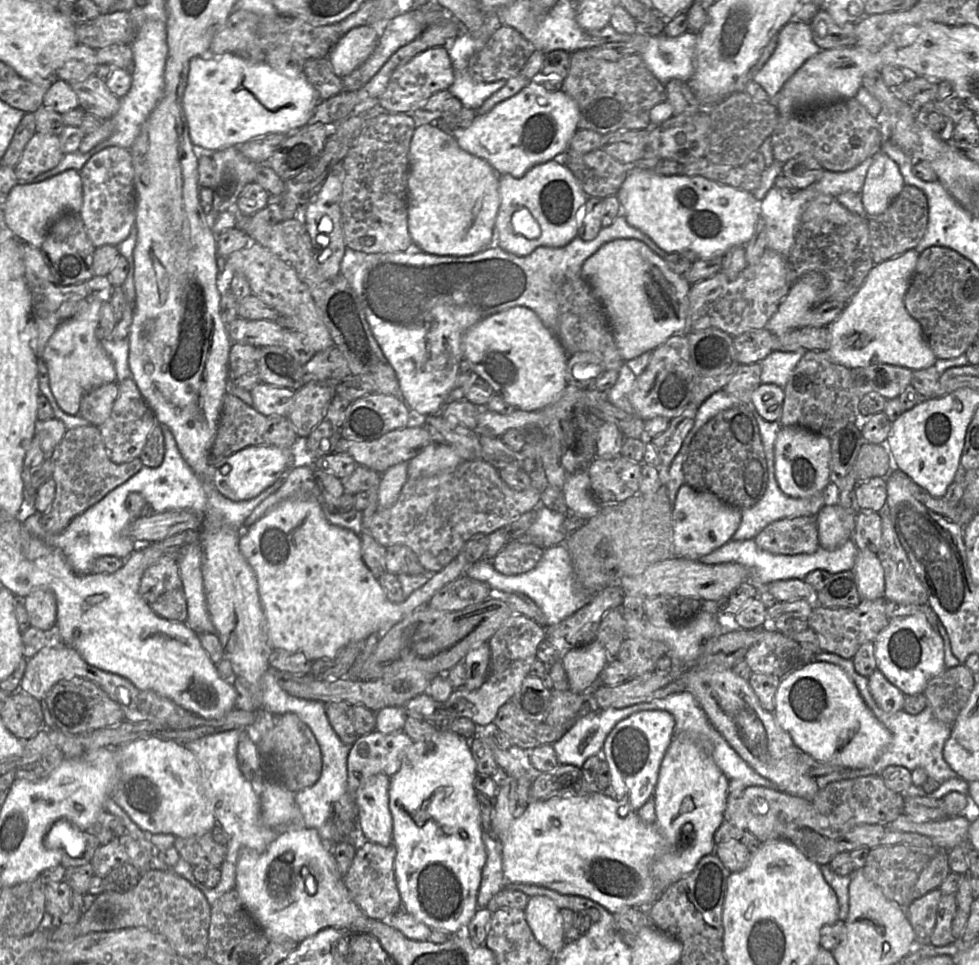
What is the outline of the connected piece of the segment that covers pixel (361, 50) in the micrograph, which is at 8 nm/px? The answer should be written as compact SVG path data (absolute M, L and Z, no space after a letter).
M361 25L348 31L327 56L334 73L340 78L350 75L372 55L378 41L378 34L370 25Z

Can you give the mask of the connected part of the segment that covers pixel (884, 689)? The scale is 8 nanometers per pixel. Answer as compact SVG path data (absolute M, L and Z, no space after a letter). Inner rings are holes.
M878 669L868 676L868 687L874 701L883 711L895 713L904 709L906 696Z

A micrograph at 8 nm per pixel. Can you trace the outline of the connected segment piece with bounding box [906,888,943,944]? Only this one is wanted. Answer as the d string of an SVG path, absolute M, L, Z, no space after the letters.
M940 888L933 889L912 901L906 908L907 917L916 934L917 943L929 942L937 918L937 909L942 897Z

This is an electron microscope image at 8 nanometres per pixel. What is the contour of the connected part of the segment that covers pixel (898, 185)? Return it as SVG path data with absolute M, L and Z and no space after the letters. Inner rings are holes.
M879 151L868 169L860 193L867 217L882 214L905 186L898 164Z

